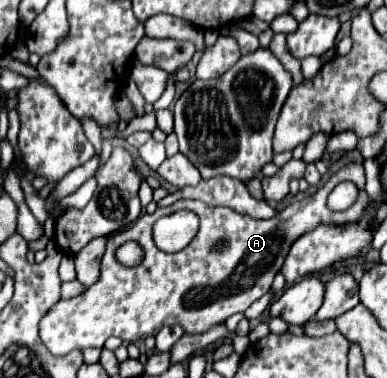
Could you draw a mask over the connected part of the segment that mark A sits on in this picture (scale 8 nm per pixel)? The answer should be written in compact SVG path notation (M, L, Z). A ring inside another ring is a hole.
M350 162L312 196L290 204L270 220L254 220L230 208L208 206L200 200L178 200L168 208L158 208L154 214L144 214L130 228L114 234L108 240L100 280L84 294L70 300L60 300L48 310L40 322L40 340L52 354L64 356L74 348L102 348L110 336L128 342L144 340L154 336L162 326L170 324L180 324L188 334L206 332L210 326L224 322L228 316L244 312L252 302L270 290L294 238L300 238L320 222L356 222L370 200L364 184L364 166ZM340 182L356 184L360 194L352 208L332 212L326 206L326 198ZM178 210L192 210L200 220L200 228L184 250L168 254L156 248L152 228L160 216L168 216ZM130 240L138 242L144 250L144 258L138 266L124 266L116 260L116 250ZM218 242L222 242L222 248L214 250Z

